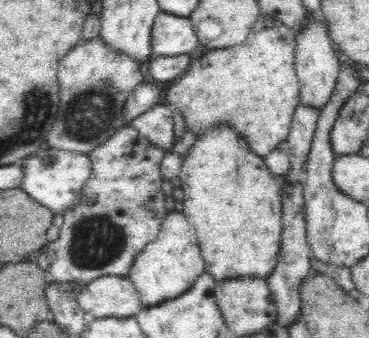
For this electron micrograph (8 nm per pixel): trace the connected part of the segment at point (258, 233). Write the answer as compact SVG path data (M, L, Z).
M218 126L203 133L183 157L179 175L184 190L184 211L188 223L195 229L197 241L205 263L205 273L215 282L228 279L264 279L276 269L281 249L283 226L280 184L260 157L248 146L248 142L230 126Z

